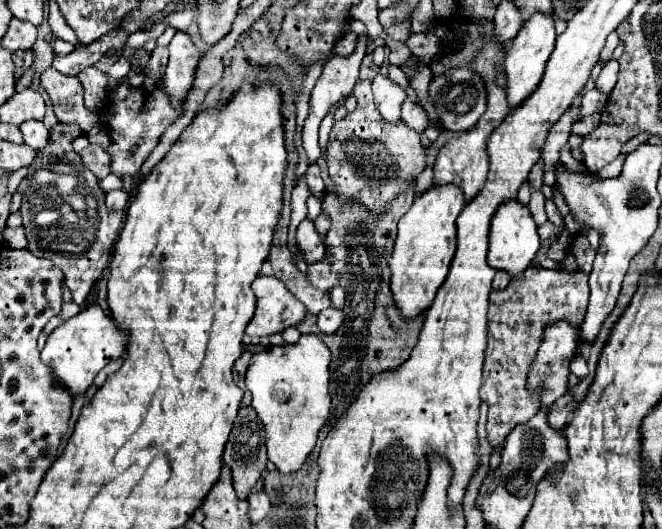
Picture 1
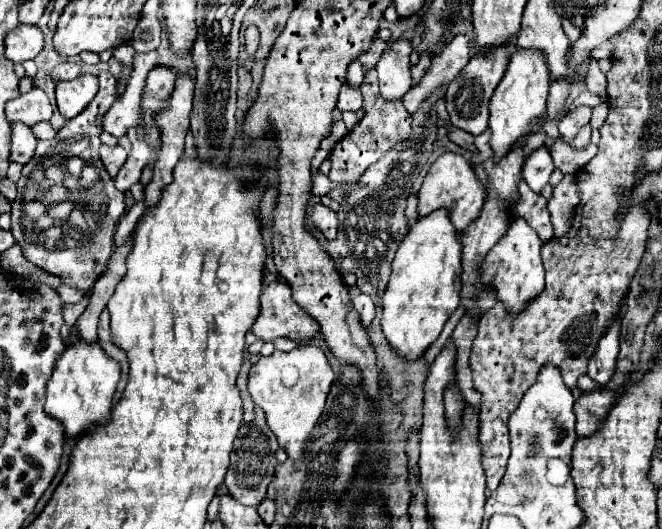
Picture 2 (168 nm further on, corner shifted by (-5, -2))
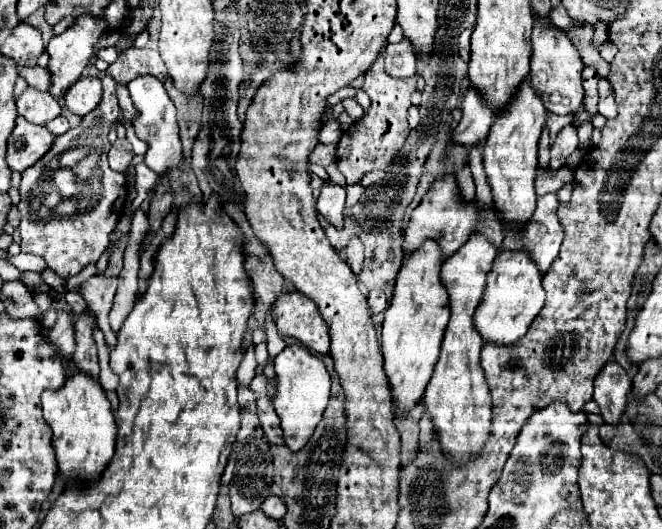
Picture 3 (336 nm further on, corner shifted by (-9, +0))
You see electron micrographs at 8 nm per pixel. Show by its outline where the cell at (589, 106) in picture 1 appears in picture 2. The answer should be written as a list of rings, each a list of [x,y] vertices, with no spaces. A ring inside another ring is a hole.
[[[590,106],[572,108],[572,110],[558,122],[558,130],[560,130],[562,138],[564,138],[566,142],[570,142],[570,140],[578,134],[578,130],[590,122],[590,114],[592,114],[592,108],[590,108]]]

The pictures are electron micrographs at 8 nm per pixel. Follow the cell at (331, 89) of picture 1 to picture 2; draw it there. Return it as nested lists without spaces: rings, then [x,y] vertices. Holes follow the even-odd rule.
[[[346,82],[346,84],[340,88],[336,108],[338,108],[340,112],[344,112],[344,110],[358,112],[358,110],[362,108],[362,92],[360,92],[360,88],[354,88],[354,86],[350,86],[350,84]]]

